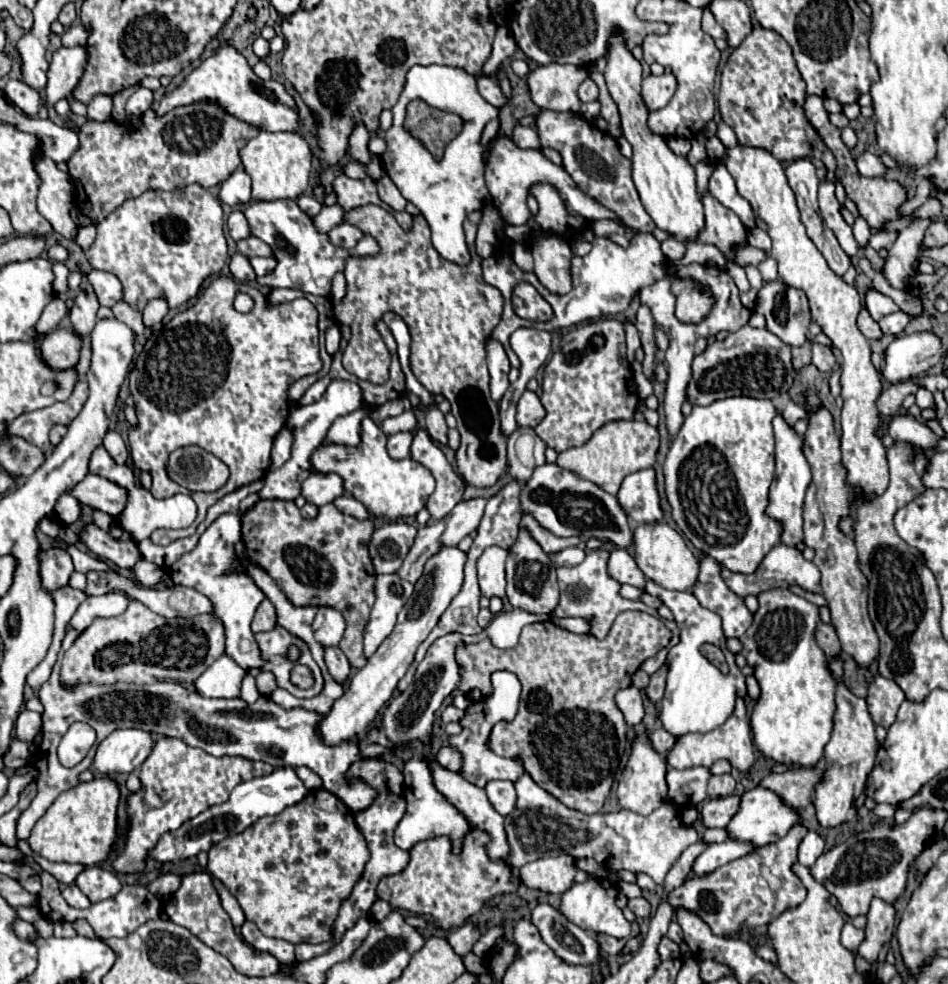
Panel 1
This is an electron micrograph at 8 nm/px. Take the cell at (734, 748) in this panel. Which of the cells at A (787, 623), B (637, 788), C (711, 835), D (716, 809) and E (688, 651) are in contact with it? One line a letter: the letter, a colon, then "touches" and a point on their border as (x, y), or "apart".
A: touches (751, 731)
B: touches (666, 760)
C: apart
D: apart
E: touches (713, 728)

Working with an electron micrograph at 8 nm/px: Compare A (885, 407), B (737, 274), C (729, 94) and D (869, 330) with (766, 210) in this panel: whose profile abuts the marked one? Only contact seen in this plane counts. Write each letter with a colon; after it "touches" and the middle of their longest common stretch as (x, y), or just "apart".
A: touches (876, 406)
B: apart
C: touches (764, 149)
D: touches (859, 327)

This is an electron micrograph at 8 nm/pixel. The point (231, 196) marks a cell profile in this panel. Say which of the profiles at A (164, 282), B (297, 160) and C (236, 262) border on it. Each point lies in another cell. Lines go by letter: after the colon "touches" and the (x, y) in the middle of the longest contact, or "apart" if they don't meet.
A: touches (220, 200)
B: touches (250, 179)
C: apart

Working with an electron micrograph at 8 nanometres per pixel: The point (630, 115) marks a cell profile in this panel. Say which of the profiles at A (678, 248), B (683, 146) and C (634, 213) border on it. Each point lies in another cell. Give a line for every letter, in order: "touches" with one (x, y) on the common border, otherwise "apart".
A: touches (678, 240)
B: touches (673, 150)
C: touches (639, 196)

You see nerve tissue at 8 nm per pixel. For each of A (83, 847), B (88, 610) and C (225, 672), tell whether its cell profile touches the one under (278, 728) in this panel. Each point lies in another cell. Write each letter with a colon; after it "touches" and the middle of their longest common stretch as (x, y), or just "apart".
A: touches (50, 806)
B: touches (75, 629)
C: touches (213, 697)

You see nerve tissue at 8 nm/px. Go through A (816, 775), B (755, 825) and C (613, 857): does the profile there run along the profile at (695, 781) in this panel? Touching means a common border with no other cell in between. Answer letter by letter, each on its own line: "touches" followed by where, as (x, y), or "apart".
A: apart
B: apart
C: touches (675, 803)

